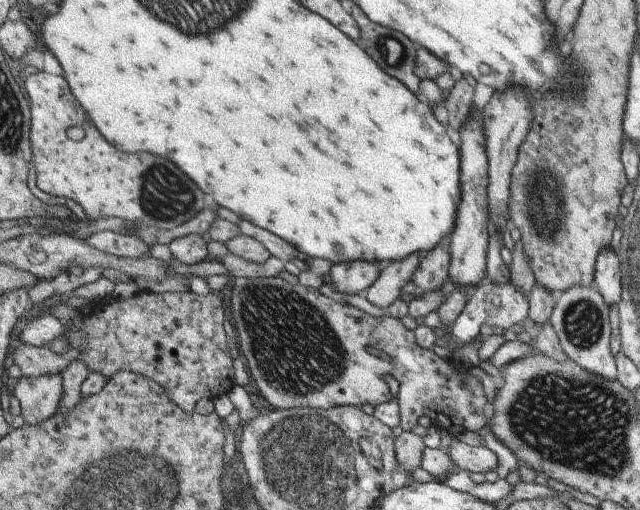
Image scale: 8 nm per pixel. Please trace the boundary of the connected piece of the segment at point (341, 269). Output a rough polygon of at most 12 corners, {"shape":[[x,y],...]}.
{"shape":[[357,260],[332,265],[332,286],[365,294],[384,265]]}

